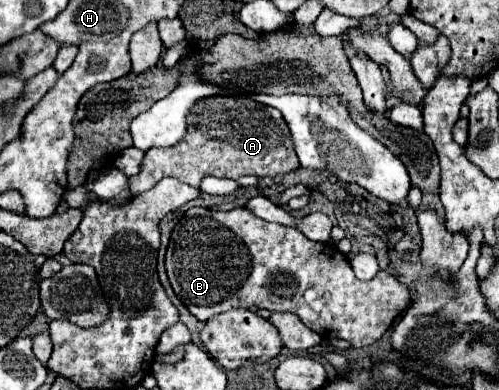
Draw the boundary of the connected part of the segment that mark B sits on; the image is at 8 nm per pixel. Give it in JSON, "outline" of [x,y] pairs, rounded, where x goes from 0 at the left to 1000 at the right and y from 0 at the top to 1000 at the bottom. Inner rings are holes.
{"outline":[[[383,531],[371,541],[343,597],[331,679],[347,746],[399,823],[415,823],[447,797],[459,797],[459,787],[499,787],[511,777],[539,797],[583,797],[599,808],[619,844],[647,859],[647,869],[691,869],[711,895],[747,885],[824,772],[816,731],[808,731],[792,705],[760,695],[743,721],[723,721],[711,710],[695,659],[667,623],[623,618],[599,587],[539,572],[487,531],[463,541]],[[627,736],[631,787],[623,787],[611,767],[611,746]]]}

